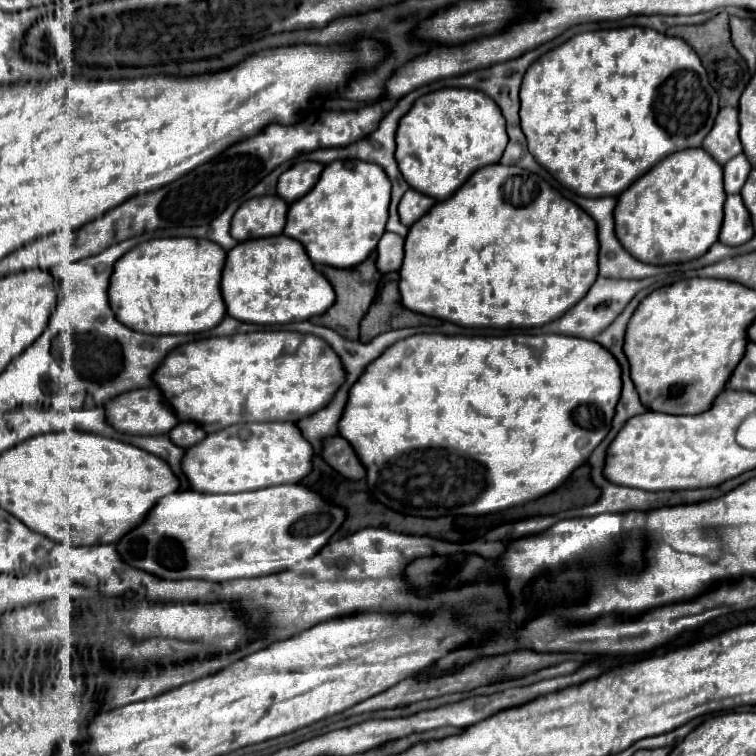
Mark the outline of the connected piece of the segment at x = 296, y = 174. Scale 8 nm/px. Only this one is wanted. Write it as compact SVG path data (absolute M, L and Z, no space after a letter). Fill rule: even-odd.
M315 161L295 163L291 169L287 169L279 177L279 183L277 183L279 197L285 199L287 203L293 203L295 199L303 197L305 193L309 193L313 189L321 171L323 171L323 165L315 163Z

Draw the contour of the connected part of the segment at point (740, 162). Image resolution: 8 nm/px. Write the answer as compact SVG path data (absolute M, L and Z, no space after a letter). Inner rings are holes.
M743 153L733 157L729 163L725 163L725 167L723 167L725 191L727 193L739 193L741 187L745 185L745 181L747 181L749 171L751 171L751 165L749 165L749 161Z

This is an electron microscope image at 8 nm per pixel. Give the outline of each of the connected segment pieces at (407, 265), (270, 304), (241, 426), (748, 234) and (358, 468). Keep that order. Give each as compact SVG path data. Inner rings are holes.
M487 165L485 169L479 169L465 181L465 185L449 199L439 201L417 221L417 225L411 225L409 235L405 239L405 261L401 267L401 281L399 281L399 291L401 291L401 301L407 309L431 315L431 317L441 317L447 321L453 321L457 325L475 325L475 327L539 327L545 325L565 309L573 307L585 293L591 289L593 281L597 279L599 273L599 233L597 233L597 223L593 221L591 215L587 215L579 205L575 205L571 199L563 197L559 191L555 191L547 181L543 181L539 175L521 169L517 165Z
M285 235L249 239L233 247L227 253L221 291L229 317L257 325L307 321L325 313L335 303L331 283L315 271L305 247Z
M237 423L205 437L185 451L183 473L201 493L237 493L297 483L311 471L313 445L295 423Z
M727 195L725 201L725 219L719 241L725 245L743 245L753 239L755 231L751 225L749 211L743 205L741 195Z
M329 437L329 441L325 441L325 449L321 453L321 457L343 477L359 481L365 479L365 467L361 465L359 457L355 455L351 443L343 437Z

